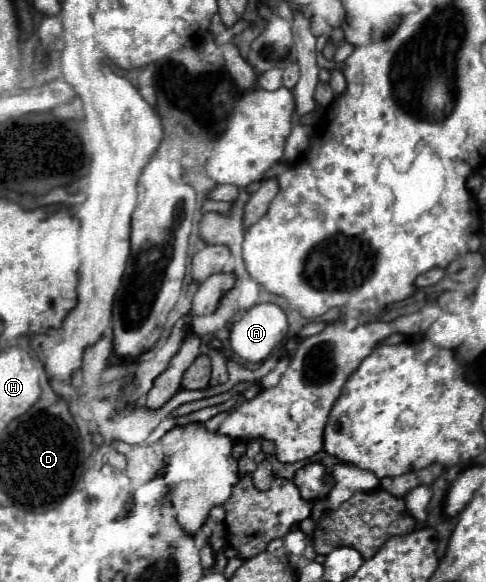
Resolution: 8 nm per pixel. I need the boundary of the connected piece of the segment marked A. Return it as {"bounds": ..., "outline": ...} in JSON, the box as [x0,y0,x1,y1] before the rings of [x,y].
{"bounds":[230,302,288,362],"outline":[[[264,302],[248,308],[230,326],[230,348],[246,362],[266,360],[288,334],[288,320],[280,306]]]}

